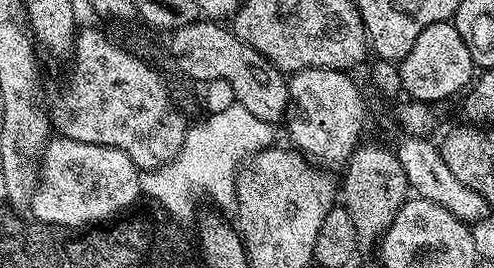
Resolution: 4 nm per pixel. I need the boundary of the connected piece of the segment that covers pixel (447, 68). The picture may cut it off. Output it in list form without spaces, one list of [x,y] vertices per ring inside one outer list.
[[[451,21],[430,24],[430,28],[422,28],[422,32],[414,40],[414,46],[400,59],[398,65],[401,91],[405,95],[408,94],[409,99],[417,102],[437,104],[436,102],[442,101],[443,98],[452,98],[456,93],[459,95],[474,78],[470,48],[466,48],[466,40],[458,36],[458,28]]]

